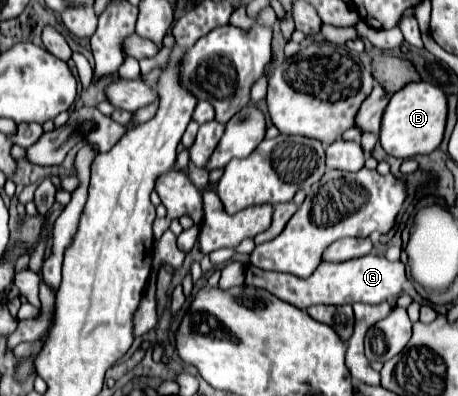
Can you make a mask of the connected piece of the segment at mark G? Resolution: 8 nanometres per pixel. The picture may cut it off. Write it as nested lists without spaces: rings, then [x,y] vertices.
[[[361,256],[357,260],[347,260],[341,264],[329,264],[321,262],[315,272],[309,278],[297,278],[293,274],[283,274],[283,272],[267,272],[267,270],[257,270],[255,266],[247,266],[245,274],[245,284],[265,288],[277,298],[305,310],[313,304],[381,304],[381,302],[391,302],[397,300],[401,294],[401,286],[407,282],[405,266],[401,262],[389,262],[383,256]]]

